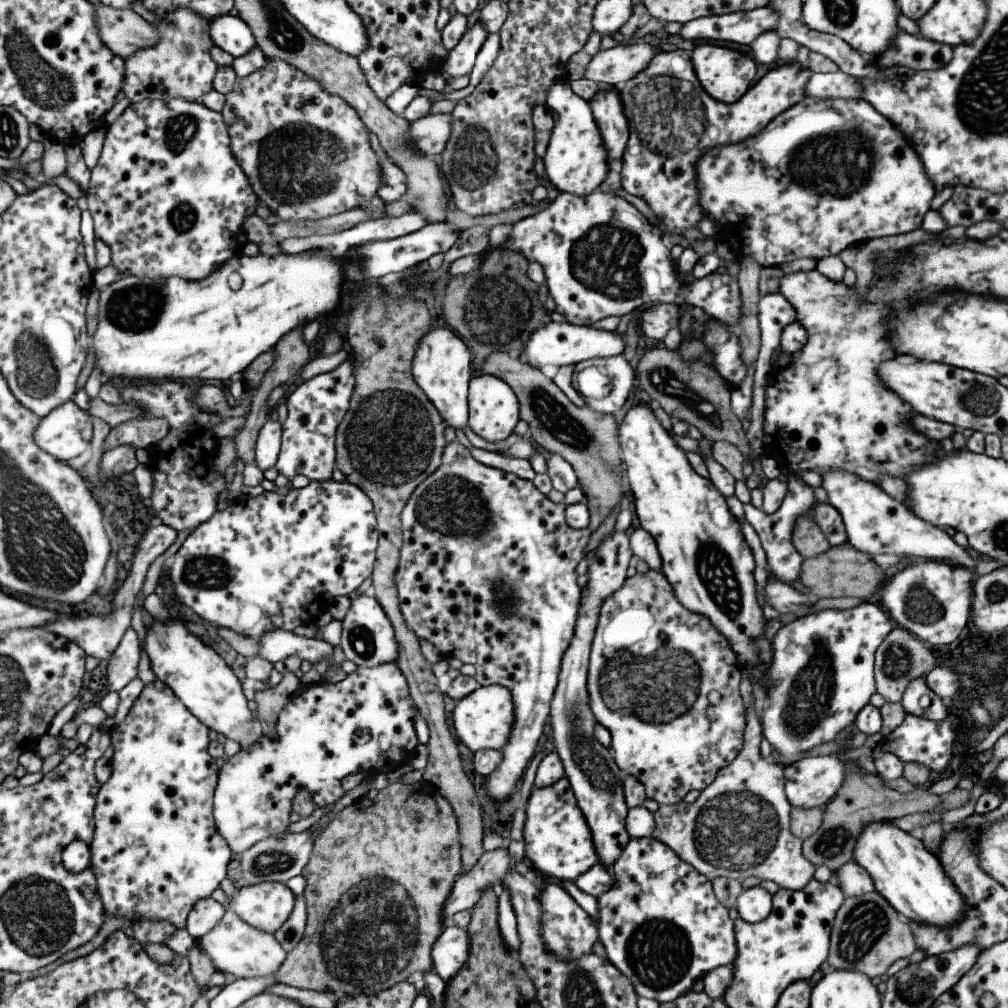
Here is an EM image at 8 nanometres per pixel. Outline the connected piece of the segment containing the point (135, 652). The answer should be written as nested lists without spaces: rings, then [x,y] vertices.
[[[130,626],[109,658],[106,674],[109,691],[120,692],[137,677],[142,649],[138,633]]]

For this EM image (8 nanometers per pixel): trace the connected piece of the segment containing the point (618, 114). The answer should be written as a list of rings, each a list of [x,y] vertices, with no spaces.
[[[617,88],[600,89],[589,100],[589,105],[607,148],[609,164],[621,159],[630,136],[630,117],[624,112],[620,91]]]

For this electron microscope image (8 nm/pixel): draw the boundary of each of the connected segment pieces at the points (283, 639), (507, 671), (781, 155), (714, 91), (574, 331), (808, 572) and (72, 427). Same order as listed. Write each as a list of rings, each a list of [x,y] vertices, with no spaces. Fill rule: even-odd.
[[[280,629],[266,632],[258,640],[260,645],[258,656],[272,664],[290,655],[296,655],[314,665],[320,660],[332,660],[334,652],[333,646],[322,639],[307,638]]]
[[[457,440],[444,447],[440,466],[430,475],[408,499],[401,512],[401,529],[403,543],[399,550],[399,563],[395,574],[395,583],[399,596],[400,610],[406,626],[420,638],[429,640],[445,658],[456,657],[464,662],[472,662],[476,668],[476,677],[481,686],[502,685],[509,688],[513,696],[514,722],[508,742],[503,746],[503,761],[491,775],[486,777],[487,795],[496,801],[505,801],[513,790],[521,784],[525,770],[534,756],[536,744],[544,732],[544,725],[548,722],[551,700],[559,679],[561,662],[564,652],[574,634],[576,619],[581,601],[581,589],[578,586],[576,566],[586,556],[586,546],[590,535],[588,528],[576,530],[570,528],[565,519],[567,505],[555,503],[544,495],[531,480],[523,479],[514,473],[507,473],[495,467],[489,467],[476,461],[470,450]]]
[[[806,95],[798,104],[772,119],[756,136],[749,136],[742,143],[708,149],[703,154],[704,156],[699,158],[698,166],[695,166],[695,172],[696,180],[698,180],[696,184],[699,189],[699,202],[706,218],[713,220],[718,229],[726,228],[726,231],[732,230],[735,233],[733,238],[724,239],[737,261],[744,257],[753,257],[762,268],[778,268],[780,264],[792,262],[797,258],[814,258],[819,261],[824,257],[840,254],[850,244],[858,244],[858,242],[872,240],[872,238],[886,238],[888,234],[898,236],[898,234],[916,230],[922,226],[922,218],[930,210],[930,201],[936,194],[934,183],[927,175],[924,165],[920,163],[919,156],[911,143],[890,120],[882,116],[863,98],[822,100]]]
[[[702,44],[692,50],[691,61],[694,72],[700,81],[701,87],[720,102],[730,104],[742,98],[742,95],[754,84],[754,78],[758,74],[758,68],[753,58],[745,56],[738,51],[714,44]],[[742,59],[742,66],[736,64],[736,60]]]
[[[552,321],[536,329],[528,338],[521,355],[518,355],[531,367],[540,369],[543,366],[577,365],[590,359],[607,359],[623,354],[625,347],[624,335],[619,336],[614,331],[608,332],[590,328],[587,325],[572,325]]]
[[[849,542],[830,547],[826,552],[803,560],[799,581],[820,598],[856,596],[860,600],[874,600],[884,582],[883,568],[876,565],[868,553],[856,550]]]
[[[73,400],[54,408],[37,424],[35,443],[58,460],[80,456],[92,442],[92,416]]]

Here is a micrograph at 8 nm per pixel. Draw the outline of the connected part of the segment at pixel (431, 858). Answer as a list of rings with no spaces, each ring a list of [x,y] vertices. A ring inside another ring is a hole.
[[[421,780],[414,784],[396,782],[380,789],[371,795],[364,795],[349,804],[339,812],[336,819],[318,834],[313,844],[312,854],[302,875],[306,877],[307,885],[303,895],[307,904],[307,925],[303,939],[287,953],[284,964],[275,973],[278,983],[284,983],[299,989],[311,991],[332,991],[340,996],[367,994],[373,995],[389,989],[396,983],[406,981],[414,972],[433,971],[431,948],[443,931],[444,924],[441,910],[444,901],[453,890],[455,878],[463,870],[461,865],[460,831],[452,805],[440,794],[440,791],[430,781]]]

